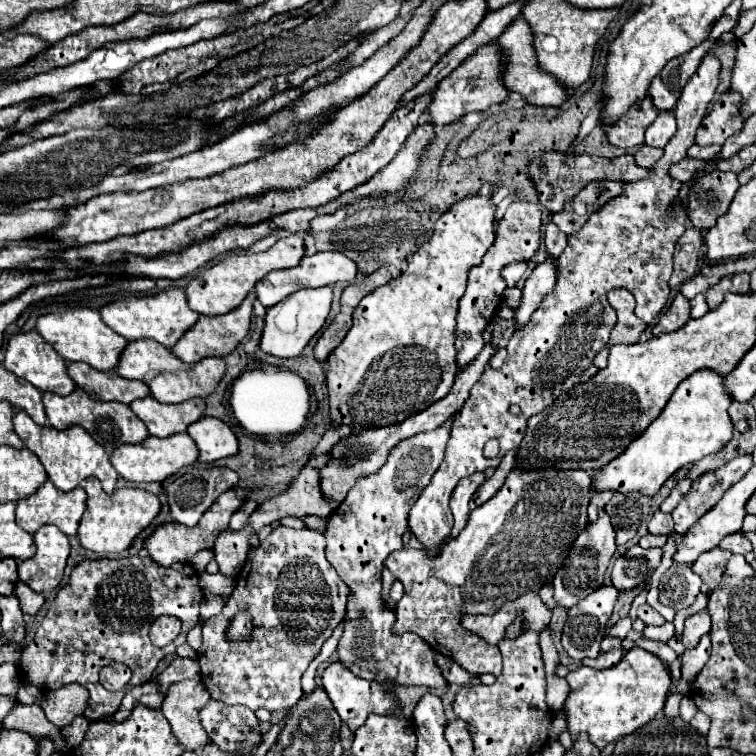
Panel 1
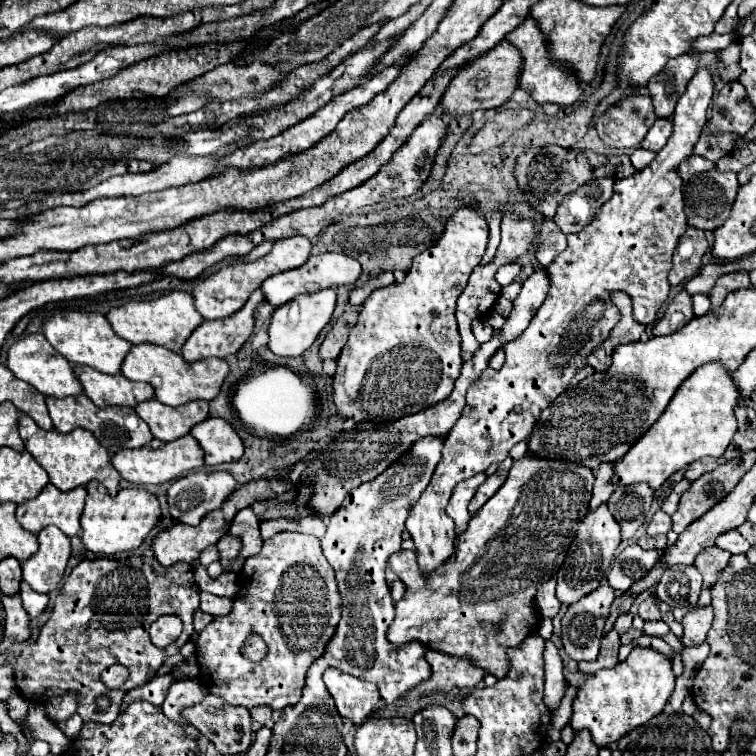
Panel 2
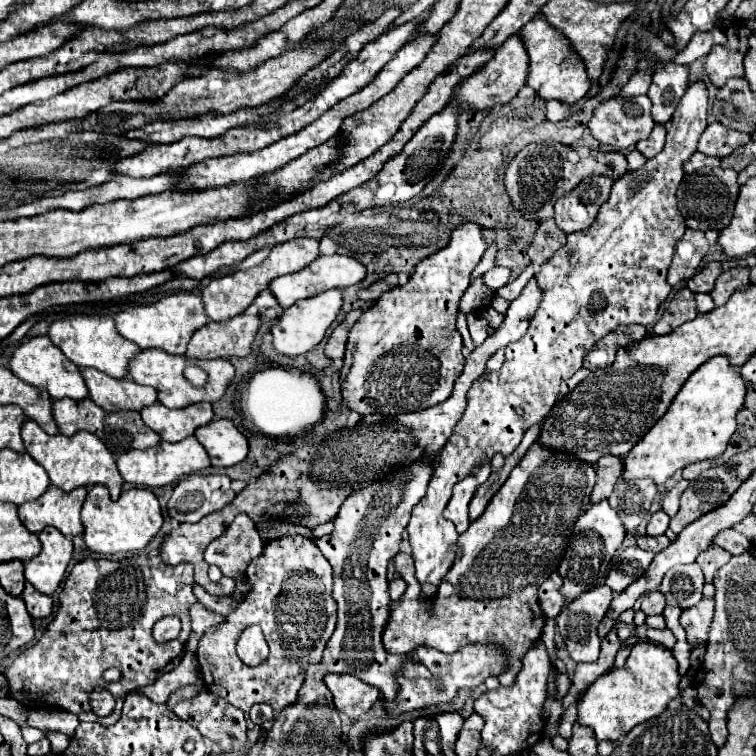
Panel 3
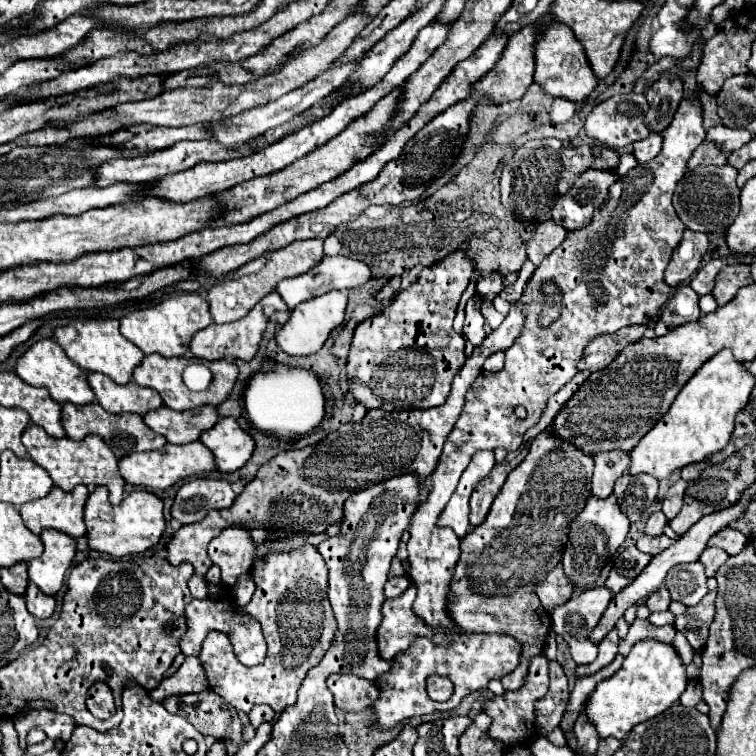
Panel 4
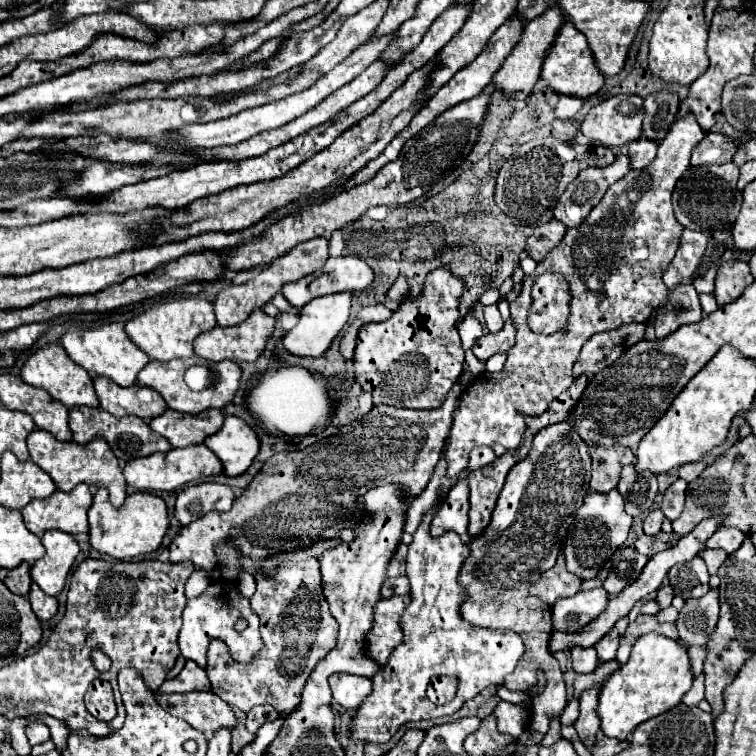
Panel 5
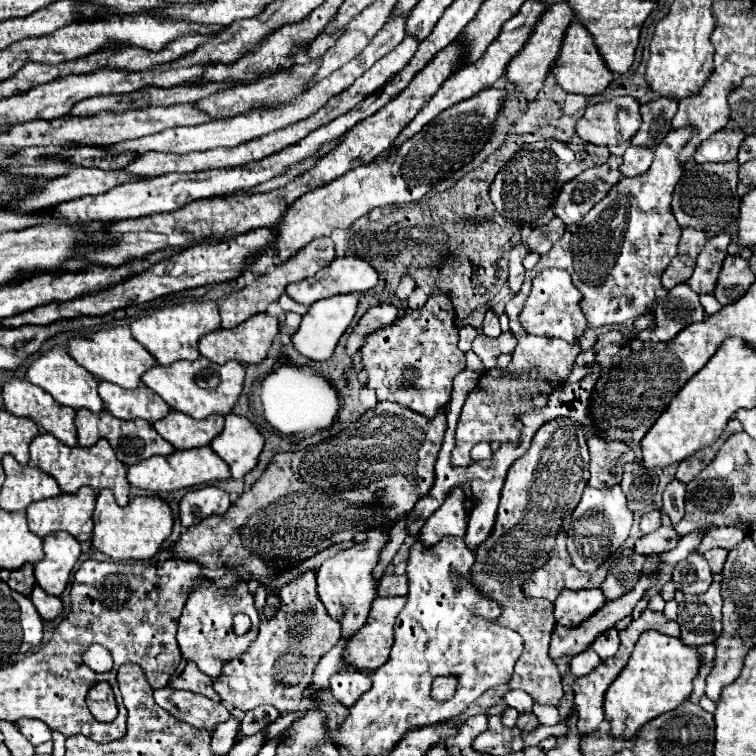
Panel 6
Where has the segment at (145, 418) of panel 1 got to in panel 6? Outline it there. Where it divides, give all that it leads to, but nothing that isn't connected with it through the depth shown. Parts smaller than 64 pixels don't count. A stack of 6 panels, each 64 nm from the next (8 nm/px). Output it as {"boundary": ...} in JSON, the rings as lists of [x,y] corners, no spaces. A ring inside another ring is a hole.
{"boundary":[[[172,410],[164,420],[158,420],[154,428],[176,450],[190,450],[208,446],[222,432],[224,416],[208,416],[204,420],[194,420],[186,414]]]}

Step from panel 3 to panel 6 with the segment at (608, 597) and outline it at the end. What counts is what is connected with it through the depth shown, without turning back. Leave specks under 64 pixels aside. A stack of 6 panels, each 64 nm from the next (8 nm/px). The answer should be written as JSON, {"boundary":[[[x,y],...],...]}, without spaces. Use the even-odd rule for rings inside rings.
{"boundary":[[[598,588],[592,590],[562,590],[554,602],[554,616],[562,626],[578,626],[604,606],[604,594]],[[590,648],[580,652],[580,656],[574,656],[570,662],[570,672],[574,676],[586,676],[588,672],[592,672],[596,668],[596,664],[600,664],[600,658],[596,656],[596,652],[592,652]]]}

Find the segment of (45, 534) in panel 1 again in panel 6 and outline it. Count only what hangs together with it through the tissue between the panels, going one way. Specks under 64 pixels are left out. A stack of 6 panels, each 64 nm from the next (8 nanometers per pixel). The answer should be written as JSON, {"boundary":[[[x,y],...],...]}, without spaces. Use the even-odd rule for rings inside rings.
{"boundary":[[[54,532],[44,538],[46,558],[34,564],[36,584],[52,594],[60,596],[70,580],[70,572],[80,558],[80,542],[68,532]]]}

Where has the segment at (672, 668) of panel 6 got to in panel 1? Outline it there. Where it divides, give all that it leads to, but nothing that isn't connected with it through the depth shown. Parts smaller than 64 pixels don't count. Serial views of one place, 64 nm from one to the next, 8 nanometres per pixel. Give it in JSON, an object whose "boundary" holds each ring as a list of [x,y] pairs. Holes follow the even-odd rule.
{"boundary":[[[638,646],[628,650],[620,664],[612,668],[594,670],[582,666],[570,672],[566,680],[570,684],[570,694],[564,704],[568,730],[572,738],[576,738],[580,732],[586,732],[592,744],[596,744],[600,750],[650,722],[664,708],[668,690],[672,686],[668,666],[652,652]]]}

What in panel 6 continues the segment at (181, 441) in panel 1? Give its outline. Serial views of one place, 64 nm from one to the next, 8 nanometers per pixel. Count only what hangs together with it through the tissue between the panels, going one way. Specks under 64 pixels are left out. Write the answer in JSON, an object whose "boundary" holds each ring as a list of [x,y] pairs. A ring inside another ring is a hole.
{"boundary":[[[208,446],[208,448],[192,448],[192,450],[176,450],[172,456],[154,456],[152,460],[144,460],[140,464],[130,466],[128,480],[136,488],[144,488],[150,492],[174,492],[180,488],[206,486],[218,480],[228,480],[230,468],[228,464]]]}

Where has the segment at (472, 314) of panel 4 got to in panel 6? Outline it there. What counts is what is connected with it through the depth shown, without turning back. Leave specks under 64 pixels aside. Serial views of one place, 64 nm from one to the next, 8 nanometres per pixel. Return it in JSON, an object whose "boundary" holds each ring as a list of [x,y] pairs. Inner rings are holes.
{"boundary":[[[464,326],[464,328],[460,328],[460,342],[458,342],[458,348],[464,350],[464,352],[468,352],[472,340],[476,338],[476,334],[478,334],[478,332],[476,332],[472,326]]]}

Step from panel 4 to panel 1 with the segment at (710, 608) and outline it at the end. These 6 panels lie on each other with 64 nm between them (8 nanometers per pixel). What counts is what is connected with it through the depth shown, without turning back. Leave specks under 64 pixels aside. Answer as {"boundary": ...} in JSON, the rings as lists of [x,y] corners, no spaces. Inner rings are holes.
{"boundary":[[[702,610],[694,616],[688,616],[686,624],[684,624],[684,632],[682,632],[682,644],[686,648],[696,648],[700,638],[708,632],[710,632],[710,614],[708,614],[708,610]]]}

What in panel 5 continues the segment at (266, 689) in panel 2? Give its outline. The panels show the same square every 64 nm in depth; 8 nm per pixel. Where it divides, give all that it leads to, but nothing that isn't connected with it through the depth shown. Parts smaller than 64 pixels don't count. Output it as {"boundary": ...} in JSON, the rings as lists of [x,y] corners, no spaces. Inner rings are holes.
{"boundary":[[[316,558],[280,568],[278,578],[268,578],[260,572],[254,578],[256,592],[252,596],[252,610],[260,618],[263,648],[252,662],[244,664],[232,660],[224,644],[212,642],[206,672],[212,682],[212,692],[230,706],[250,712],[258,704],[270,704],[280,714],[288,714],[300,704],[300,694],[312,668],[336,644],[338,624],[328,612],[328,602],[320,588],[320,562]]]}

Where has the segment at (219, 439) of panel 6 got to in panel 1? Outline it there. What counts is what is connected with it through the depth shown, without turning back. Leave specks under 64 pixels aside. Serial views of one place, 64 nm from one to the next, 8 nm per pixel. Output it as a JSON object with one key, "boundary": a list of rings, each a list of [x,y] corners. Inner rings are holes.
{"boundary":[[[204,416],[196,424],[188,426],[188,434],[198,444],[198,460],[204,464],[212,464],[216,460],[238,454],[238,438],[230,430],[230,426],[218,418]]]}

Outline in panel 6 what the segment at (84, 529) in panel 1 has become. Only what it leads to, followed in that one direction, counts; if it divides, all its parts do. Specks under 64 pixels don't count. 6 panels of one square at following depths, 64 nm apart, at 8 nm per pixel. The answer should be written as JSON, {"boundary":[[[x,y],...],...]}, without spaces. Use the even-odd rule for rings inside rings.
{"boundary":[[[100,490],[94,510],[92,544],[112,560],[148,560],[172,534],[174,518],[170,506],[158,496],[136,496],[128,506],[120,508],[112,490]]]}

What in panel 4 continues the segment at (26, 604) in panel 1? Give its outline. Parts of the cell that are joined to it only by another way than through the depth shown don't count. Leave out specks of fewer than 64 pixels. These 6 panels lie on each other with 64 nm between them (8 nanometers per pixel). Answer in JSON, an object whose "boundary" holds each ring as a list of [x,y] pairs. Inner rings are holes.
{"boundary":[[[28,584],[26,590],[26,604],[28,604],[28,612],[36,618],[50,618],[54,614],[56,608],[56,600],[44,592],[40,592],[40,588],[36,588],[36,584]]]}

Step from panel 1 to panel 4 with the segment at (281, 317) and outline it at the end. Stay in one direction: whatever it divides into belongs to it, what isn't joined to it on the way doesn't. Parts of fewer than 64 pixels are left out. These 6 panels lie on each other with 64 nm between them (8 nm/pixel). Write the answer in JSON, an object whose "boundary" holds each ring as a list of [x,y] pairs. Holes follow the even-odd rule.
{"boundary":[[[328,292],[324,296],[318,296],[316,300],[308,300],[304,304],[300,304],[300,308],[292,310],[290,322],[278,328],[278,332],[276,332],[278,346],[286,354],[292,354],[292,356],[316,354],[328,340],[330,332],[344,322],[346,304],[348,304],[348,292]]]}

